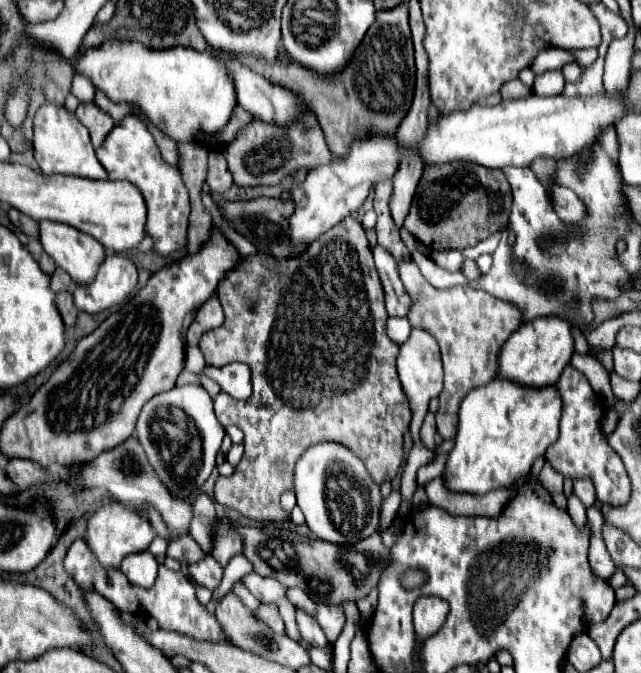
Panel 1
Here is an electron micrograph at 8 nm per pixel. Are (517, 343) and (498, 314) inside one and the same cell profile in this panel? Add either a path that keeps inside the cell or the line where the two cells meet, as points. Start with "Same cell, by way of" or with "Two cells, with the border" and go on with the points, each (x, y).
Two cells, with the border (495, 379), (499, 351), (502, 349), (504, 342), (506, 342), (506, 340), (523, 323)

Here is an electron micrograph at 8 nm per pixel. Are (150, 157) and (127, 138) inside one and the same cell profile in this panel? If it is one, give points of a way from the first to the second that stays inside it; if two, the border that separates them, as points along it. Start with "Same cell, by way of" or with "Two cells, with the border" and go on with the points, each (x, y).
Same cell, by way of (138, 149)

